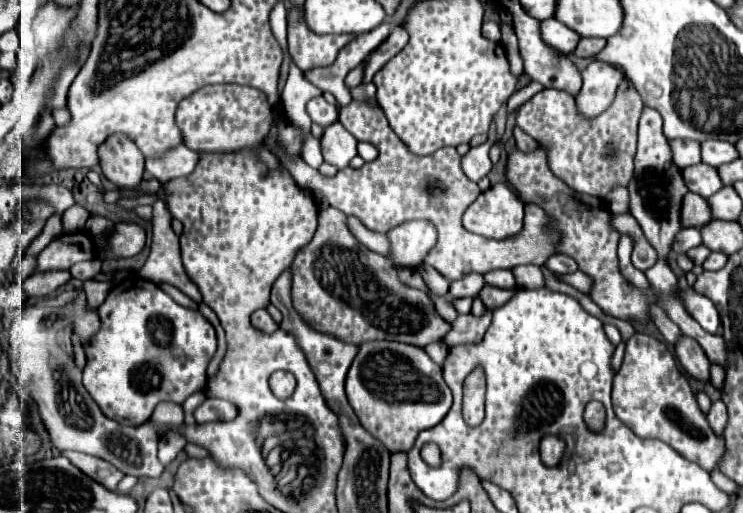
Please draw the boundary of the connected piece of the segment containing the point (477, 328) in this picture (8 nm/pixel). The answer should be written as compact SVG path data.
M486 311L486 315L482 315L482 317L474 317L472 313L458 315L456 321L452 323L452 331L444 337L444 343L448 347L480 343L480 339L484 337L484 333L490 325L490 319L492 319L490 311Z

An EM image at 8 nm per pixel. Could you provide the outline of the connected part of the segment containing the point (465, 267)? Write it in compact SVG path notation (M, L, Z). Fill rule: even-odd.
M352 101L348 107L340 109L340 123L358 139L376 145L378 159L364 163L360 169L342 169L332 179L322 177L316 169L308 167L302 157L292 157L280 149L278 141L278 123L280 115L274 111L274 123L264 143L280 153L280 161L284 161L292 179L308 191L320 191L322 197L336 209L346 215L358 217L368 229L378 233L388 233L392 227L410 221L410 219L428 219L438 229L438 243L432 249L432 255L426 257L426 263L432 265L446 279L454 281L468 273L488 273L492 269L513 269L516 265L534 263L544 265L546 259L558 251L560 233L552 227L554 219L538 205L526 205L524 227L518 235L508 239L486 239L482 235L474 235L464 229L462 215L476 201L480 189L474 181L470 181L462 167L460 155L454 147L442 147L432 155L420 157L414 155L390 129L380 107L370 107L366 103Z

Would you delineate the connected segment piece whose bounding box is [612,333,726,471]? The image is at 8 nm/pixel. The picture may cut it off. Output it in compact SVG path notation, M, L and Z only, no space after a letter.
M634 333L628 339L624 363L614 377L612 405L616 415L640 437L654 437L668 443L682 457L698 463L706 471L720 469L720 461L726 455L724 437L718 437L708 425L688 379L676 367L666 343L646 333Z

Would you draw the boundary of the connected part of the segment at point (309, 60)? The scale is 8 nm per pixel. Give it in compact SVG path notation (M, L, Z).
M293 8L288 17L287 41L294 63L302 71L316 67L330 67L340 49L344 49L356 35L318 35L304 23L303 8Z

